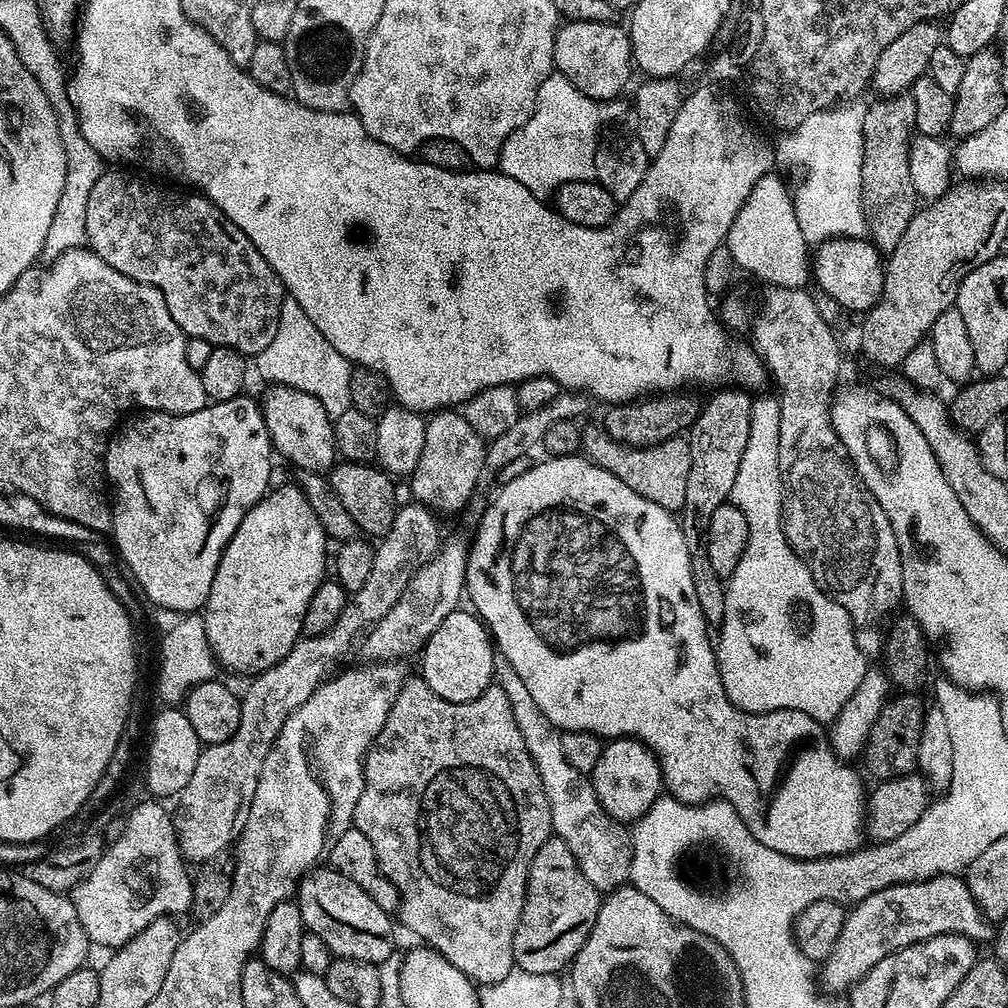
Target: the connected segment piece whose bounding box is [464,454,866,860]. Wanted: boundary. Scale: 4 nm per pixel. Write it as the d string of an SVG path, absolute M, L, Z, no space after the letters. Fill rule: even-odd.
M580 454L574 456L553 456L551 458L544 458L541 464L533 463L526 470L526 474L518 474L518 478L514 478L514 482L503 485L492 498L492 504L490 500L490 503L484 509L483 516L479 517L477 524L480 525L476 528L476 537L471 537L470 540L468 561L466 562L466 578L464 579L466 596L467 599L472 599L473 605L471 604L471 607L476 615L484 621L498 652L504 655L506 661L510 662L514 670L518 672L518 677L522 678L523 685L530 690L530 695L537 702L539 709L546 714L547 718L550 718L550 722L556 728L565 732L589 732L601 738L635 738L641 740L655 754L656 761L660 763L660 775L667 795L673 796L676 800L681 800L683 804L704 804L707 800L717 798L730 802L730 806L734 806L734 810L738 810L742 822L746 822L750 834L754 834L754 838L758 838L758 842L762 842L762 846L770 846L770 850L787 852L795 860L821 860L824 856L847 856L849 852L855 852L857 848L861 847L862 841L866 836L865 829L862 827L862 821L866 816L866 788L864 792L864 784L860 781L859 774L851 768L852 764L847 759L840 759L837 756L829 743L829 733L826 731L825 725L821 721L810 718L810 714L806 714L802 710L786 710L783 708L773 712L747 712L730 702L730 698L722 686L722 678L716 665L716 650L713 637L708 637L710 625L705 620L702 614L702 606L698 606L698 598L694 594L694 578L690 578L690 554L686 554L686 538L682 538L680 521L673 513L662 510L662 506L654 506L654 502L650 502L650 498L642 498L642 494L634 494L634 490L630 490L630 486L624 485L617 476L610 474L610 470L602 470L599 466L592 463L591 460ZM791 756L792 776L788 776L783 780L780 775L787 770L788 759Z

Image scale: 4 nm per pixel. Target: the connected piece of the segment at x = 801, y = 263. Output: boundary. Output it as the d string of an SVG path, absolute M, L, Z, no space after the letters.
M768 173L755 184L731 224L724 245L732 253L735 265L741 271L746 270L766 282L765 285L805 289L810 282L810 246L799 229L791 189L775 173Z

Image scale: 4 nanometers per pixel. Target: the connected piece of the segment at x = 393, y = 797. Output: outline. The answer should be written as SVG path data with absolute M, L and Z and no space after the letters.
M415 675L405 679L382 730L364 756L364 789L362 794L358 794L358 806L352 815L352 824L362 830L362 834L366 834L370 846L374 846L374 858L378 858L382 874L386 874L386 878L390 878L390 882L394 882L400 891L398 920L400 916L401 922L420 939L417 941L443 954L450 966L458 966L458 970L462 970L462 974L469 976L477 985L500 982L510 974L516 962L514 930L518 930L524 895L528 889L528 871L534 862L534 854L538 854L540 847L553 835L546 790L543 789L542 778L526 748L522 733L518 730L518 722L514 720L514 712L505 690L490 686L470 702L446 702L446 698L438 698L438 694L430 690L423 675Z

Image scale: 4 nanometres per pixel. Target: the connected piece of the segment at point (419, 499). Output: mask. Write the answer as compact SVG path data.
M441 410L429 415L425 426L425 446L422 447L417 468L410 475L411 499L437 514L456 512L464 503L465 507L477 491L485 449L486 440L470 426L463 411Z

